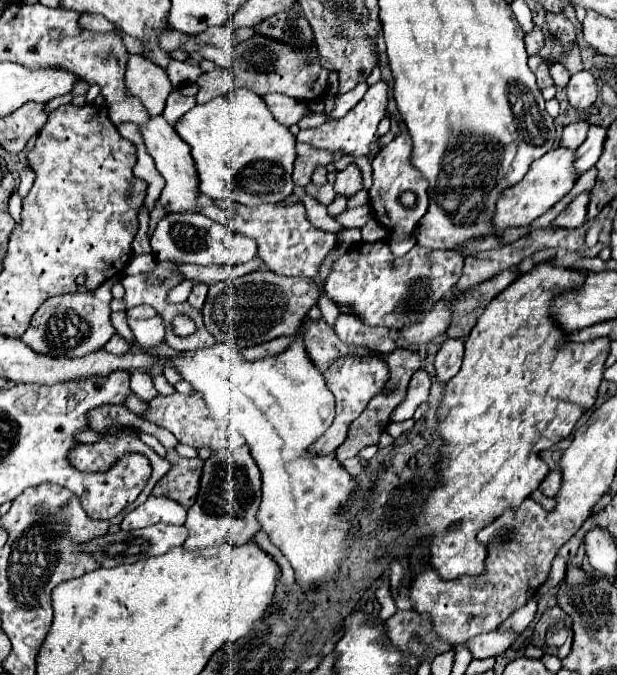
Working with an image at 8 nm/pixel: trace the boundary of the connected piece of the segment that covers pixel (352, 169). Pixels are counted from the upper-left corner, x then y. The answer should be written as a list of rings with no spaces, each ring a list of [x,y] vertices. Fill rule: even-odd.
[[[350,163],[346,169],[336,173],[336,183],[334,183],[336,195],[350,199],[360,189],[362,189],[362,171],[354,163]]]

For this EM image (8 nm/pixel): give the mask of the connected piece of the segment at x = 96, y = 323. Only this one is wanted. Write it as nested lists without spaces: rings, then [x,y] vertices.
[[[118,277],[108,279],[104,285],[100,285],[94,295],[92,293],[70,293],[70,295],[56,295],[50,297],[34,315],[32,325],[22,335],[22,341],[30,345],[34,351],[52,355],[52,357],[84,357],[96,349],[102,349],[108,339],[116,333],[112,327],[110,315],[110,301],[112,293],[110,287],[118,281]]]

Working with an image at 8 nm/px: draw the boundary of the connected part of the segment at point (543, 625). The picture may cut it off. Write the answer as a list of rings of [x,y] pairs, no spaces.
[[[556,607],[548,609],[536,623],[532,645],[540,647],[544,653],[564,659],[572,645],[572,619]]]

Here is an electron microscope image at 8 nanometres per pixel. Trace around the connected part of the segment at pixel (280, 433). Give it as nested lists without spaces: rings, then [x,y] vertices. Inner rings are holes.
[[[302,329],[298,331],[296,341],[280,355],[266,357],[258,361],[246,361],[238,349],[228,343],[216,343],[212,347],[184,351],[180,357],[168,357],[184,381],[188,381],[196,391],[206,397],[208,409],[224,419],[228,425],[238,429],[246,439],[254,461],[262,471],[262,503],[258,511],[258,521],[262,531],[270,535],[272,543],[284,553],[296,571],[296,579],[302,587],[310,587],[318,579],[328,579],[338,573],[340,561],[346,557],[348,543],[354,539],[350,535],[350,525],[342,521],[338,509],[348,501],[350,493],[356,487],[356,481],[350,473],[340,469],[342,465],[334,455],[314,455],[308,453],[308,445],[318,439],[318,433],[324,433],[334,419],[334,397],[328,391],[322,373],[308,361],[308,353],[302,341]]]

